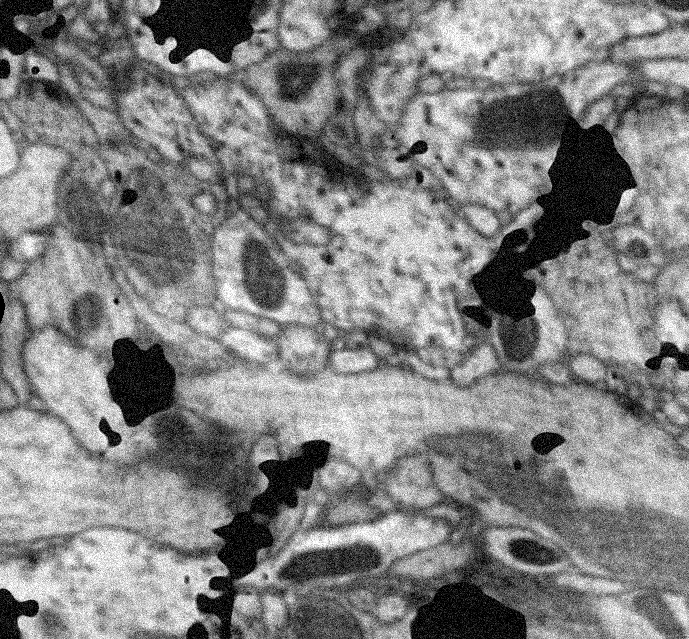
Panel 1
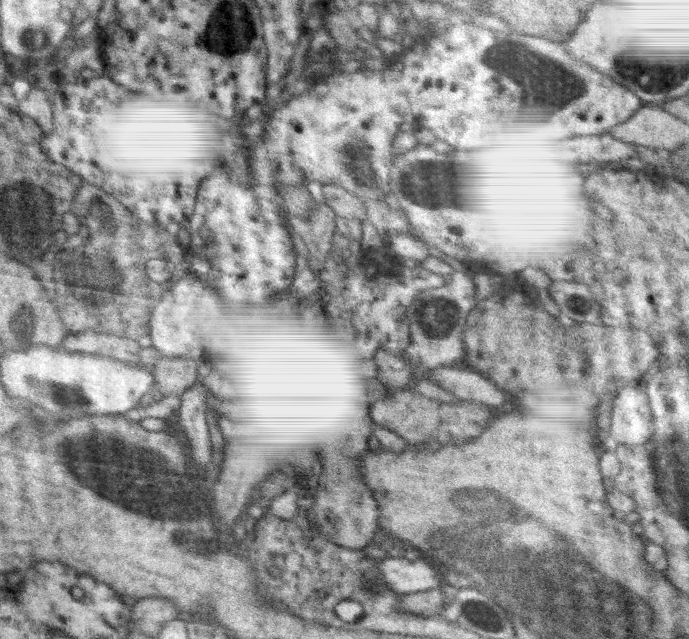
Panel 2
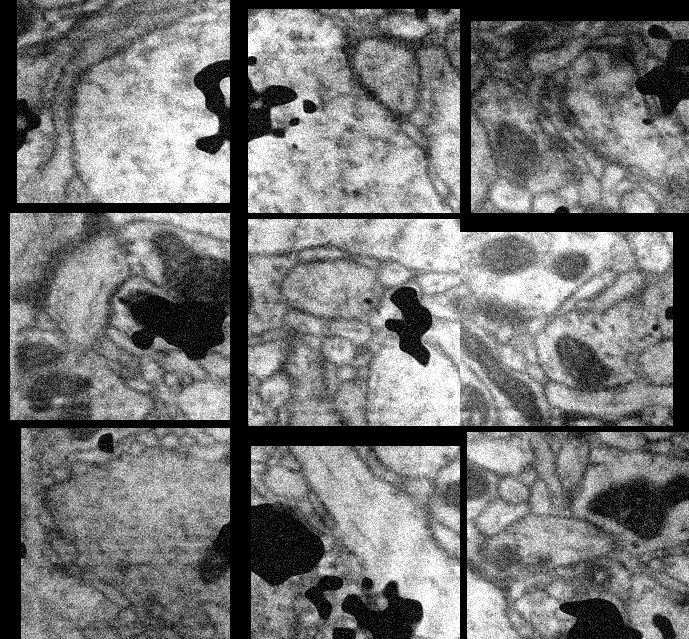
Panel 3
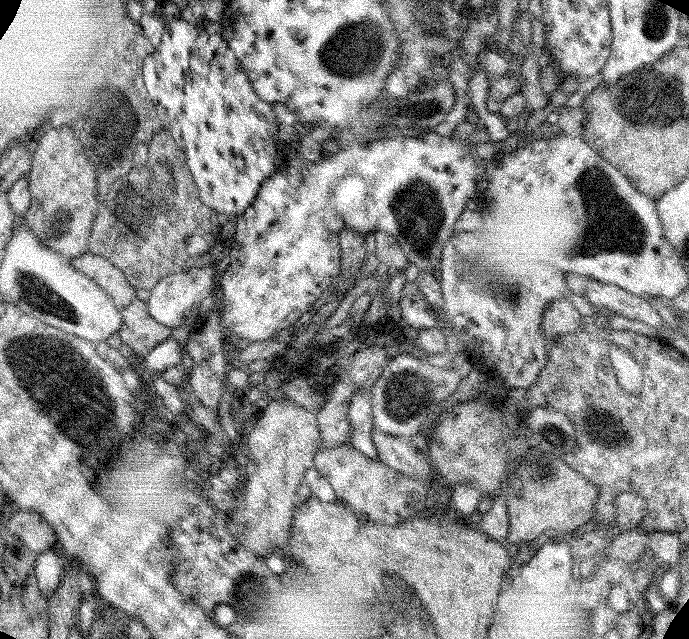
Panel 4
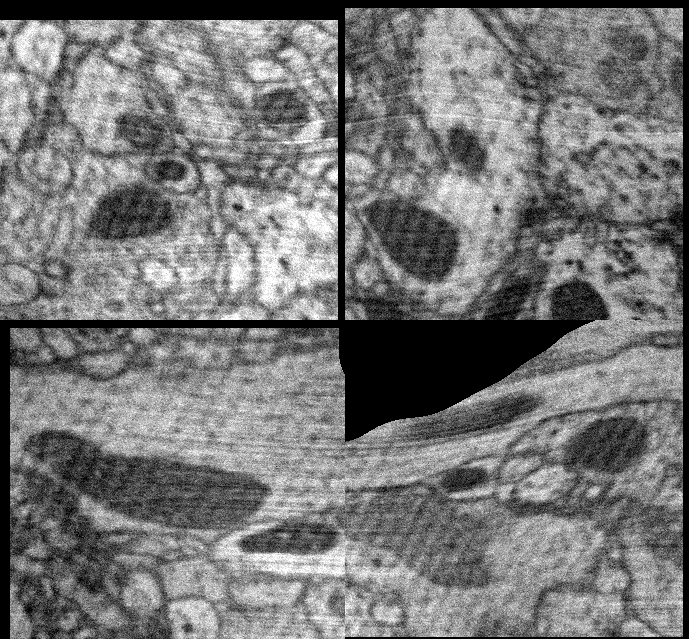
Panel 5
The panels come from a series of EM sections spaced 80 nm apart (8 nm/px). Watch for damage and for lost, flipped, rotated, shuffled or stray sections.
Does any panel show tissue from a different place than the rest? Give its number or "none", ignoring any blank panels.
3

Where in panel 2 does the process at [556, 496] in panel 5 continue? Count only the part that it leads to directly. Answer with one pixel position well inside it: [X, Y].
[403, 576]

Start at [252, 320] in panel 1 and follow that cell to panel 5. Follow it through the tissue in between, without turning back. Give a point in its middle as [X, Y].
[196, 575]

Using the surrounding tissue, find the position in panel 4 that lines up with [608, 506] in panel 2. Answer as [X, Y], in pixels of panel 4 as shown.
[493, 636]

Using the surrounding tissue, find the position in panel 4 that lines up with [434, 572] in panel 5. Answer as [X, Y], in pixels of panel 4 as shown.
[432, 636]

